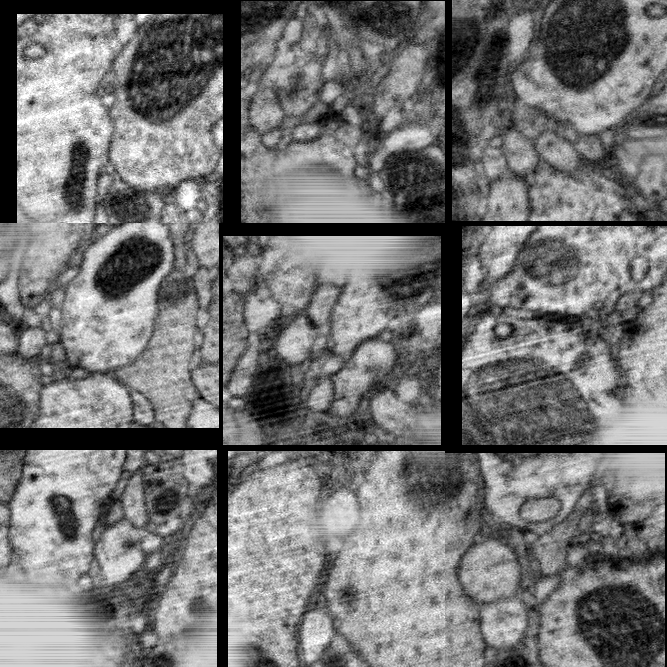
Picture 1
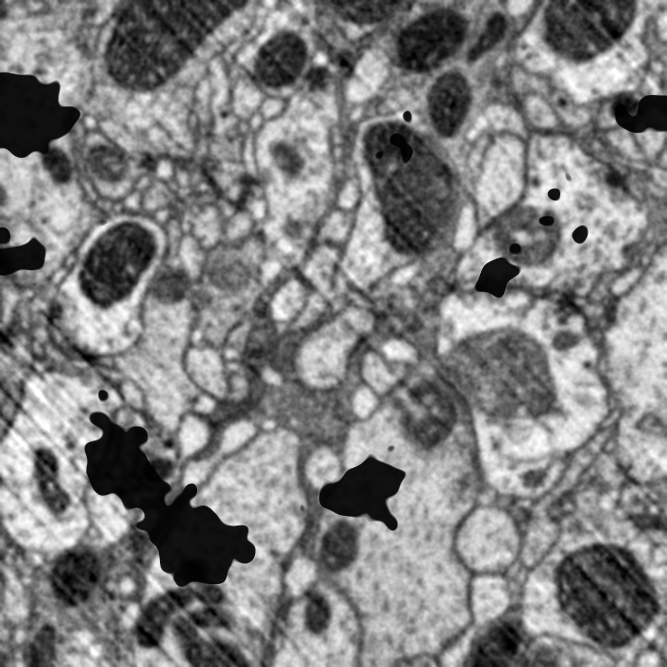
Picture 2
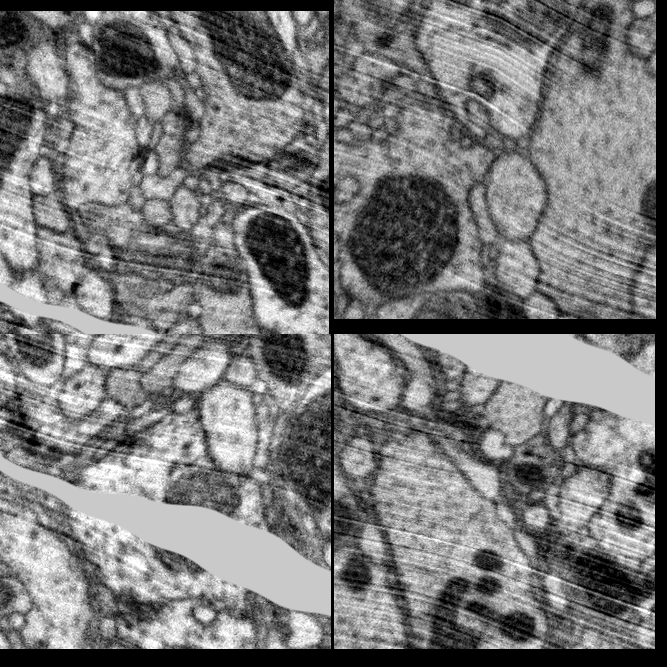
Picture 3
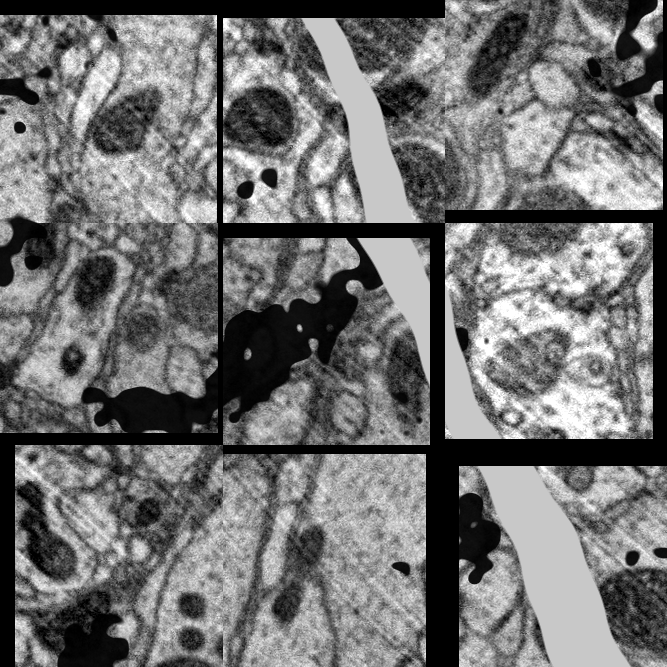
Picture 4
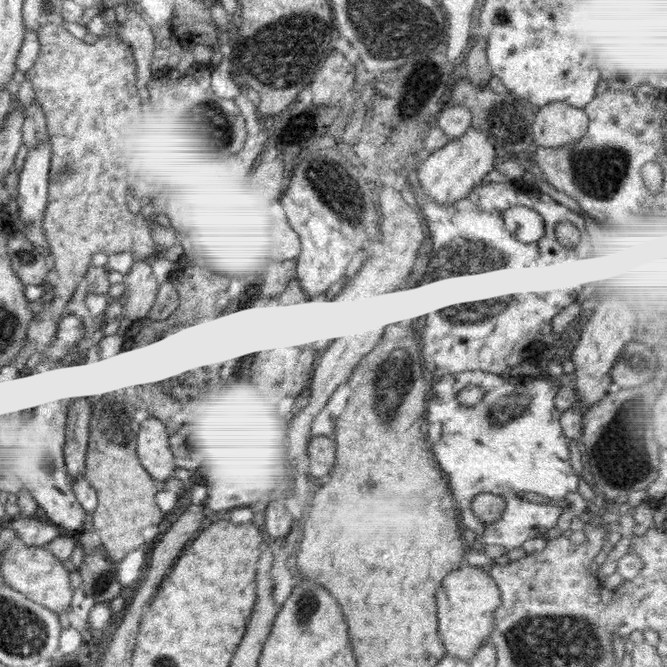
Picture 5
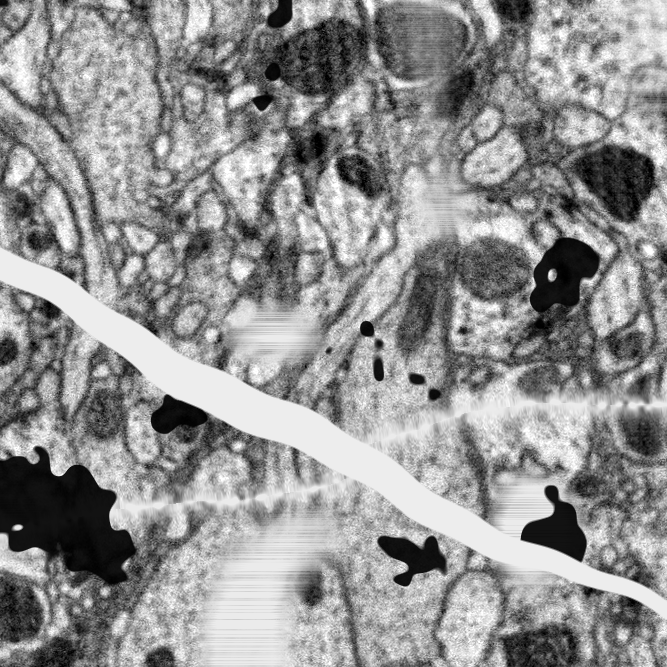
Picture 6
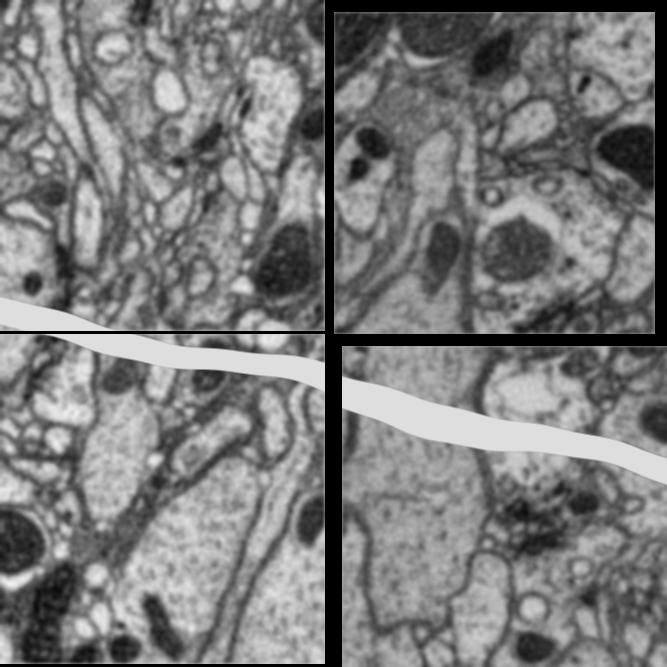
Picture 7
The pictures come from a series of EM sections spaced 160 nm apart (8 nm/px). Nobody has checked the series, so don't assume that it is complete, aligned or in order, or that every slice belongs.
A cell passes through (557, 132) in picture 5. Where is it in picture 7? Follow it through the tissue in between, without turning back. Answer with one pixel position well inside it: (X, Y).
(594, 98)

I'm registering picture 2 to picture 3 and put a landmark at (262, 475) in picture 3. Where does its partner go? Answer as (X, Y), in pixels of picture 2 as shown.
(470, 208)

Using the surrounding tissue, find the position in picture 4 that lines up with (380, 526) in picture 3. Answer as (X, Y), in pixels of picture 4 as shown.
(260, 578)

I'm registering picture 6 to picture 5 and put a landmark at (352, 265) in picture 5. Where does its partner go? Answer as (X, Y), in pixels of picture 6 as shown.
(377, 260)

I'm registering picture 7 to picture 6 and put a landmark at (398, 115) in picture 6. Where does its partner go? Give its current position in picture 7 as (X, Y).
(420, 91)

